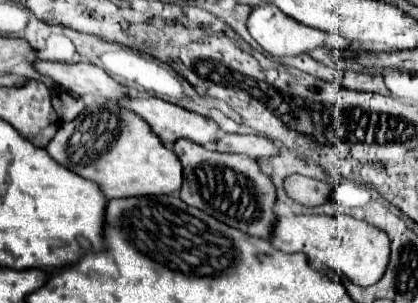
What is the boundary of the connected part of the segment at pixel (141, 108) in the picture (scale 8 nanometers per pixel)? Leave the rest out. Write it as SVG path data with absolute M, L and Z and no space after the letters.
M132 95L132 97L122 99L122 105L124 105L126 109L138 113L142 119L146 119L148 125L154 127L154 133L162 139L164 145L172 145L172 143L176 143L178 139L190 139L190 141L194 141L194 143L198 143L198 145L208 145L208 147L210 147L210 145L214 145L216 139L218 139L218 131L220 131L220 129L218 129L218 125L216 125L212 119L202 117L202 115L196 115L196 113L192 113L192 111L186 111L186 109L178 107L178 105L166 103L166 101L158 99L158 97L146 97L146 99L142 99L142 97L134 97L134 95Z

